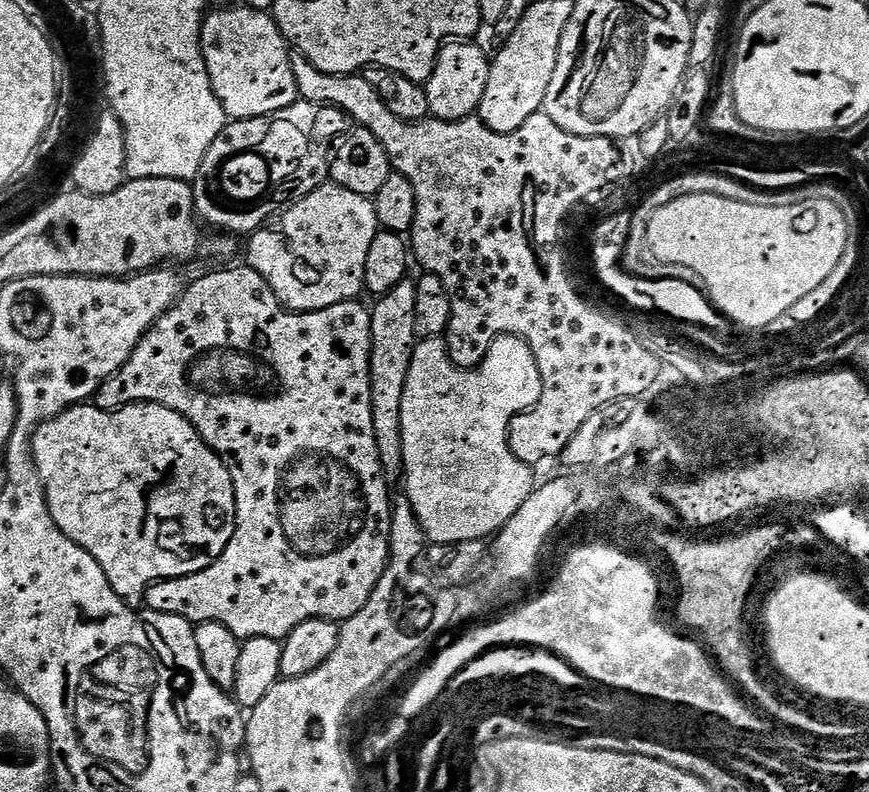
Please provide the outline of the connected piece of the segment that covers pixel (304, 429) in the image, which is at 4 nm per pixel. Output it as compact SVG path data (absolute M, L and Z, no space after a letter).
M241 266L241 268L228 268L225 272L212 272L209 276L204 276L201 280L196 280L193 284L189 283L184 291L180 293L176 303L166 310L166 314L162 314L144 337L138 342L138 346L134 350L134 354L124 365L119 368L116 373L97 390L94 397L96 407L112 412L116 408L125 408L128 404L161 404L170 410L174 410L178 414L182 414L182 418L186 418L196 428L196 432L207 444L220 455L220 461L228 468L228 473L232 479L234 486L234 498L236 499L236 529L230 538L230 542L226 546L226 550L222 550L222 554L213 562L206 570L202 570L198 574L190 574L182 578L174 578L173 580L159 580L156 584L148 587L147 594L144 595L144 604L147 611L157 612L158 614L174 614L178 618L186 618L192 625L205 624L206 622L218 622L222 626L226 626L226 630L230 630L230 634L234 634L242 642L250 638L274 638L283 642L290 634L290 630L294 630L294 626L302 626L302 622L310 622L311 620L335 620L343 622L354 618L354 614L358 614L358 610L362 610L362 606L366 606L366 602L370 602L370 594L374 594L374 586L378 586L378 582L382 578L385 568L388 566L390 559L390 549L388 547L388 539L390 538L390 522L392 521L393 497L388 497L390 485L384 476L383 464L379 460L378 445L374 436L374 419L371 417L371 374L370 374L370 358L371 358L371 311L366 307L363 308L360 302L356 300L347 300L338 306L326 306L326 310L314 310L313 312L290 312L279 298L274 294L274 290L270 290L270 286L266 282L266 278L262 278L262 274L255 272L253 268Z

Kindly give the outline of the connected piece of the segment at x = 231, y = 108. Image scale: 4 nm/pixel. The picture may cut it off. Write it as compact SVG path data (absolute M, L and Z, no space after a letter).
M247 6L209 11L200 31L200 49L206 62L206 70L210 74L210 86L214 86L214 94L218 94L218 102L222 102L222 110L226 110L229 121L269 116L296 103L298 93L290 45L267 11Z

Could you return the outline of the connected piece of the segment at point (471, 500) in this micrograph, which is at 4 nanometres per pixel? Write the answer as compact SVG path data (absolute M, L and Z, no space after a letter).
M498 336L488 346L483 360L475 366L466 369L458 368L448 357L448 346L443 339L420 340L413 350L413 361L410 362L409 373L406 376L405 393L402 396L401 428L402 446L404 447L404 468L402 487L404 486L406 499L412 503L414 514L422 526L425 537L432 544L461 544L471 540L487 541L495 537L501 528L522 510L522 502L530 498L532 489L537 487L538 480L532 477L533 465L514 458L514 454L508 445L508 427L512 425L512 419L521 412L531 412L532 407L542 398L542 374L538 374L538 362L534 362L534 354L530 346L522 338L517 336Z

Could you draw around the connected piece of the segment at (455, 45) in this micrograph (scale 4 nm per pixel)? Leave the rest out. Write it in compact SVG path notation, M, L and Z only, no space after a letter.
M456 38L445 43L436 55L436 65L430 74L426 90L426 102L430 102L430 113L437 120L467 120L475 117L480 111L482 94L486 94L486 82L490 82L490 66L492 65L489 53L484 53L478 45L472 44L471 39Z

